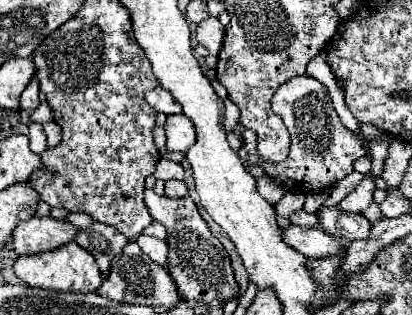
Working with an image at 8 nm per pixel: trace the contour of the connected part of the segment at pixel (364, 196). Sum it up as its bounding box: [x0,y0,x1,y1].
[338,179,376,213]

